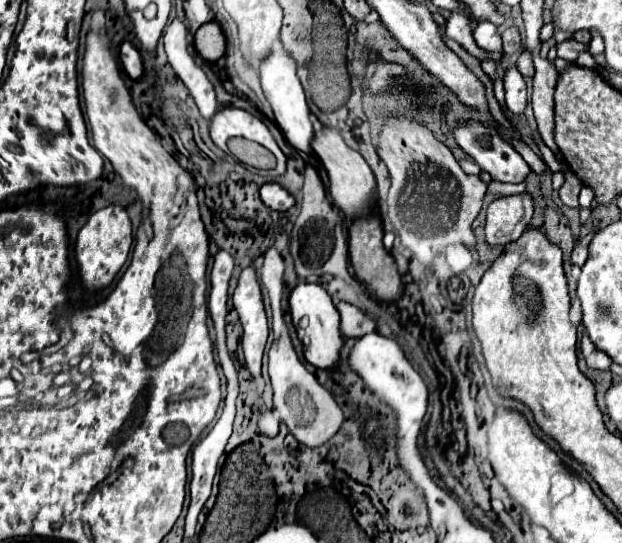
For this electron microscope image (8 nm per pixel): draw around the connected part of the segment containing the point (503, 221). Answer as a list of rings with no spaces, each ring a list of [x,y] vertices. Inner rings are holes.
[[[529,194],[501,196],[487,206],[485,240],[491,246],[505,246],[515,242],[533,216],[533,200]]]

